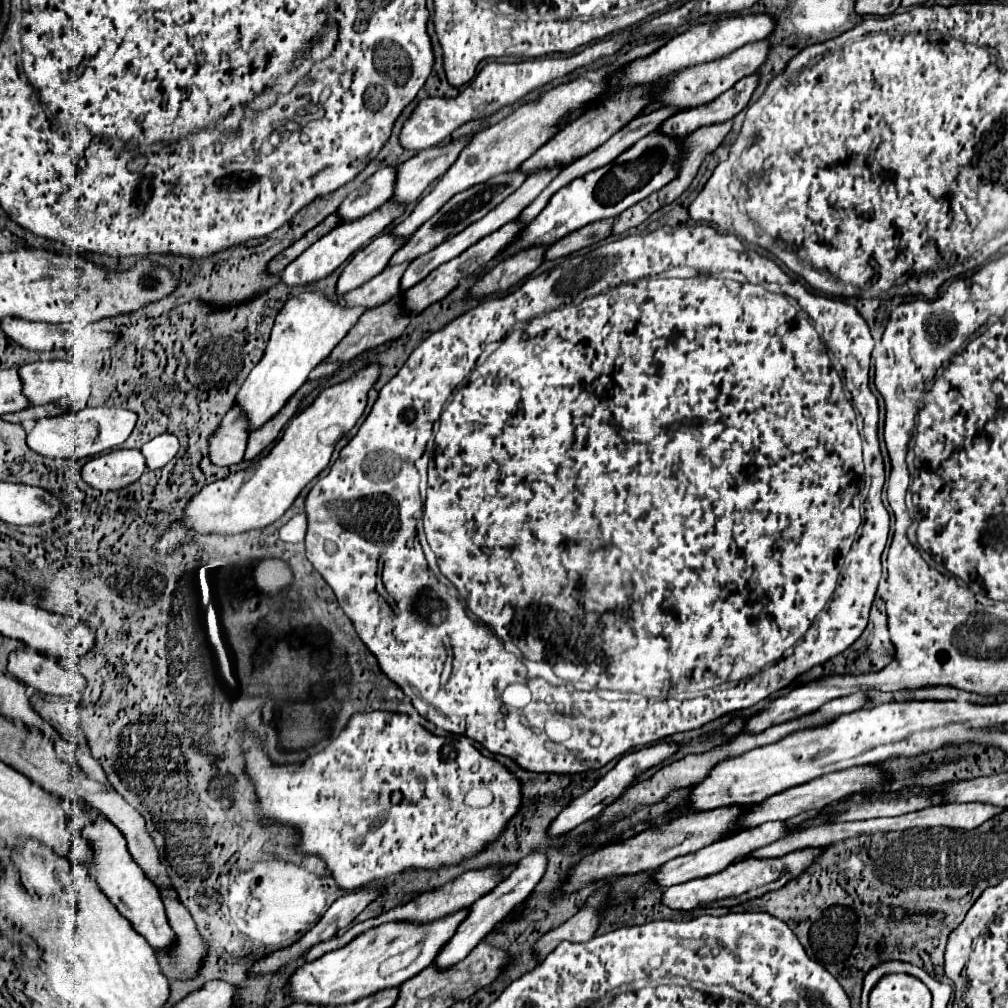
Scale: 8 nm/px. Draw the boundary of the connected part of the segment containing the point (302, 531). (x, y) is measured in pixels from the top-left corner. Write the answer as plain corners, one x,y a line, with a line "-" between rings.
296,514
288,524
280,528
280,540
282,542
304,542
306,536
306,514

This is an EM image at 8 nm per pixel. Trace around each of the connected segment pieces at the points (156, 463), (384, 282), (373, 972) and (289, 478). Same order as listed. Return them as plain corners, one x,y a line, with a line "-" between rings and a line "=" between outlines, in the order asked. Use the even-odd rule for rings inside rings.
160,434
156,438
152,438
150,442
146,442
140,452
146,458
146,468
150,470
160,470
164,468
178,452
180,444
178,438
172,434
=
410,262
386,266
380,274
370,278
370,282
364,282
356,290
344,294
344,302
348,306
364,306
364,308
374,308
388,302
400,292
400,278
408,268
408,264
=
462,908
448,918
440,918
428,924
402,920
370,928
348,942
344,948
328,952
316,962
306,962
304,966
300,966
292,974
286,990
298,1002
338,1006
356,1002
390,986
400,986
436,960
436,954
448,944
448,940
460,926
460,920
464,920
466,916
468,908
=
372,362
360,372
356,372
352,378
324,388
308,408
304,408
288,422
282,438
276,442
268,456
264,456
256,464
250,464
246,470
240,470
220,482
204,486
202,492
188,502
184,512
186,518
174,524
168,532
164,532
164,536
156,542
156,550
174,550
182,540
190,538
190,532
240,534
246,530
270,526
274,520
278,520
292,506
300,490
328,466
336,442
364,414
368,390
378,378
380,364

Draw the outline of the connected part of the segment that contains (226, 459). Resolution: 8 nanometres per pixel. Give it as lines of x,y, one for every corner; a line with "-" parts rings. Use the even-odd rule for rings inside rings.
238,408
228,410
220,426
208,440
208,456
214,466
234,466
244,458
248,442
248,422

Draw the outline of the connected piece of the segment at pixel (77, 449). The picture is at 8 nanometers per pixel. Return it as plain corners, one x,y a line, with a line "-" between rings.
84,408
56,418
40,418
28,432
28,446
48,458
88,458
120,446
132,432
136,414
124,408

